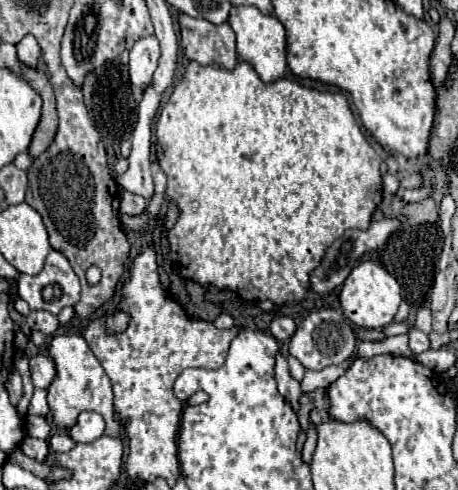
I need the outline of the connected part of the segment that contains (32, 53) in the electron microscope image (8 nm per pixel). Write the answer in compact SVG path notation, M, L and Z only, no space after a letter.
M25 36L25 38L17 44L17 58L19 58L21 64L25 64L25 66L29 66L29 68L37 68L39 56L41 56L41 50L39 50L39 44L35 42L35 38Z

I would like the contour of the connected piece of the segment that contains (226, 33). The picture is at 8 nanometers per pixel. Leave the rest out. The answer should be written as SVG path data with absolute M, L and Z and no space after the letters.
M179 14L181 48L189 60L205 66L233 68L237 64L235 34L229 24L211 24L205 18Z

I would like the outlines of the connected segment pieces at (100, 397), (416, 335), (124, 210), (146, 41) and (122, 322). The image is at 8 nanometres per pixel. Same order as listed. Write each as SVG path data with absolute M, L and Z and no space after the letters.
M61 334L55 336L49 344L49 356L55 362L55 370L57 376L51 382L51 386L47 388L47 402L51 408L51 416L53 422L59 428L69 428L75 424L75 418L81 410L93 408L99 410L99 414L104 418L106 425L104 434L120 438L124 429L113 418L113 392L111 392L111 382L103 370L103 366L99 364L99 360L95 358L95 354L91 352L91 348L87 346L87 342L79 336L79 334Z
M409 328L409 348L411 348L413 354L421 354L421 352L429 350L427 334L417 330L417 328Z
M121 190L121 214L131 214L137 216L147 208L147 202L143 196L131 194L127 190Z
M155 36L141 38L135 42L135 46L129 50L129 78L133 86L147 88L151 84L151 76L155 72L157 60L159 60L159 42Z
M115 312L111 318L107 318L107 330L109 332L119 332L119 330L125 330L129 322L129 316L123 314L123 312Z

